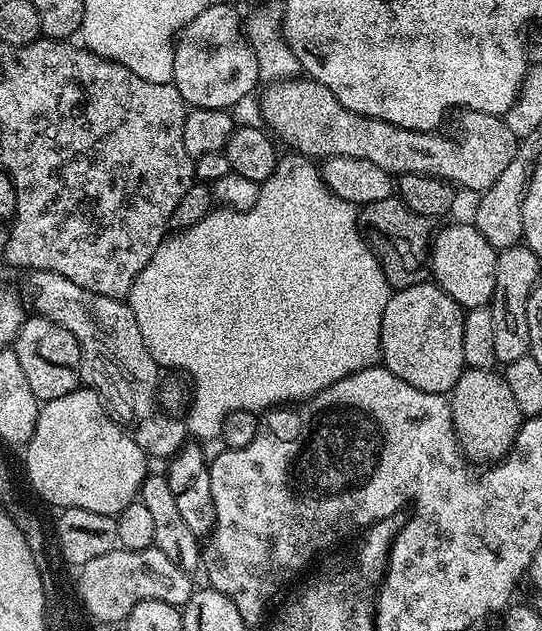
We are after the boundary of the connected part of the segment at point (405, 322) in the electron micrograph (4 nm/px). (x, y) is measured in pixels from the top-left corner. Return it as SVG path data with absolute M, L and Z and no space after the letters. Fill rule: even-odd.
M416 283L407 289L391 292L388 307L384 307L382 320L382 356L381 364L392 375L400 375L404 383L429 393L449 394L467 368L464 359L464 310L456 304L440 286L427 283Z

